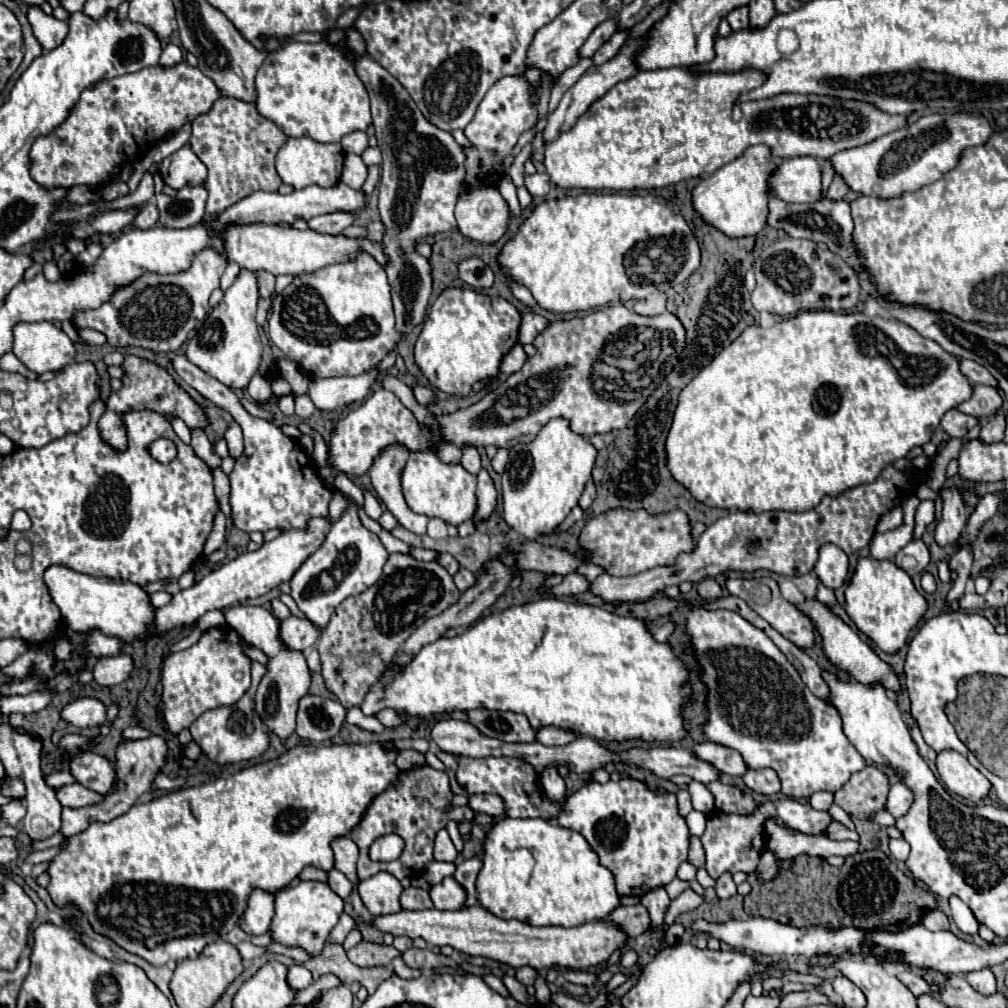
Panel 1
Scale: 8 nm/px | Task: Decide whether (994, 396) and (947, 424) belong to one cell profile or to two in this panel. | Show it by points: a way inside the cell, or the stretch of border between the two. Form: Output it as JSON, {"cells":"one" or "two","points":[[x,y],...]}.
{"cells":"two","points":[[957,409],[958,411],[965,413],[966,415],[976,417],[976,419],[979,419],[981,422]]}

